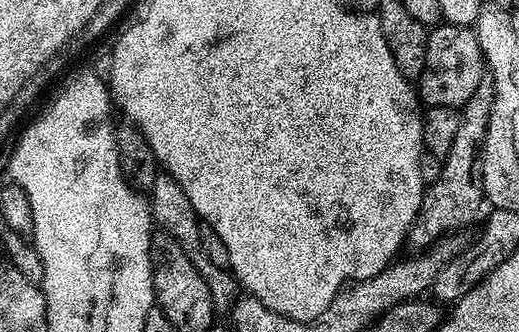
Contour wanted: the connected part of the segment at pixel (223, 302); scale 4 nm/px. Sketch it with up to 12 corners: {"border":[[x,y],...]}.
{"border":[[158,173],[147,201],[154,223],[177,241],[228,311],[239,283],[201,250],[202,223],[187,192]]}

